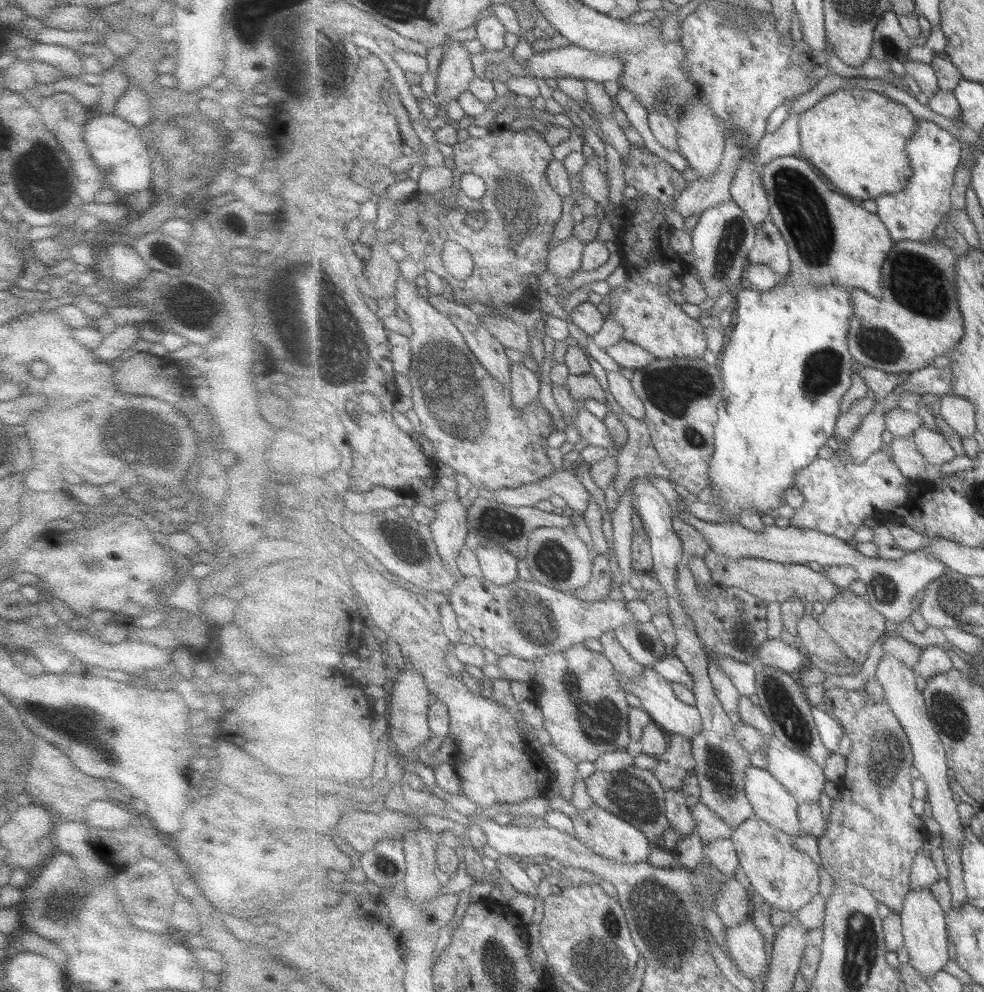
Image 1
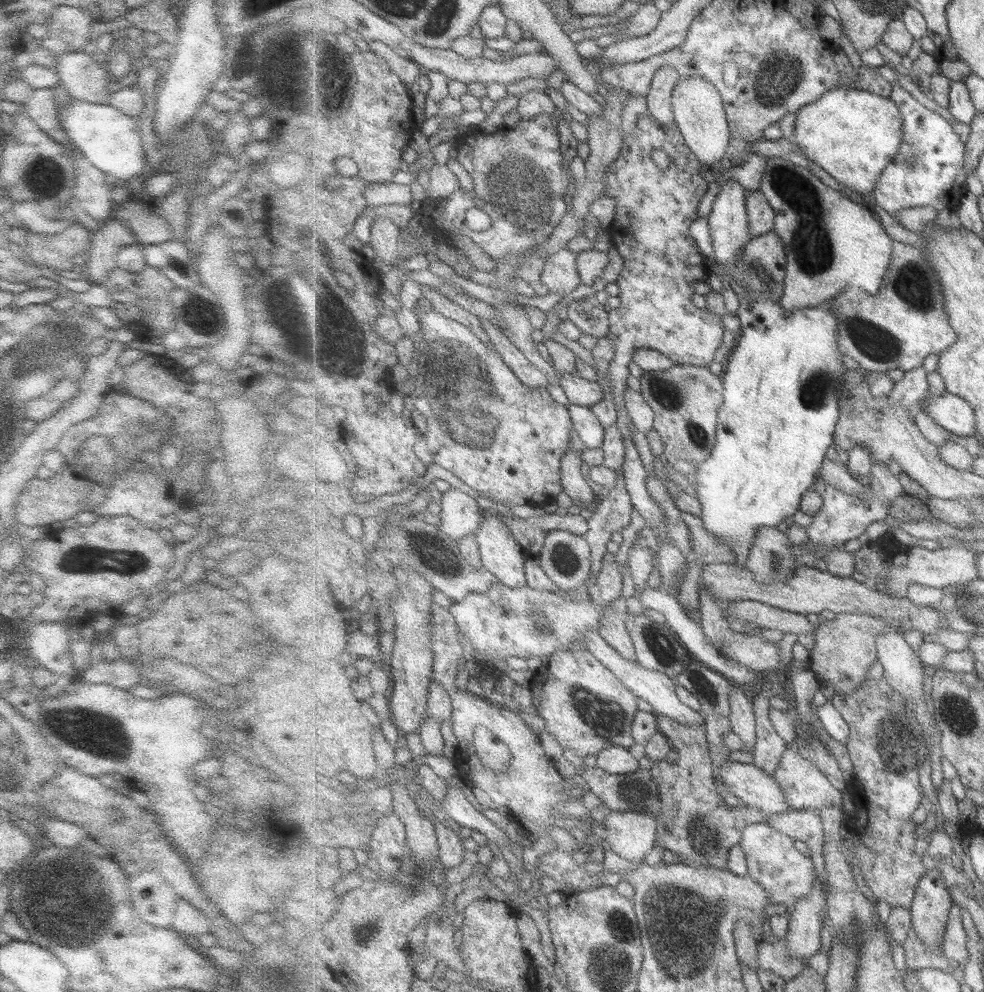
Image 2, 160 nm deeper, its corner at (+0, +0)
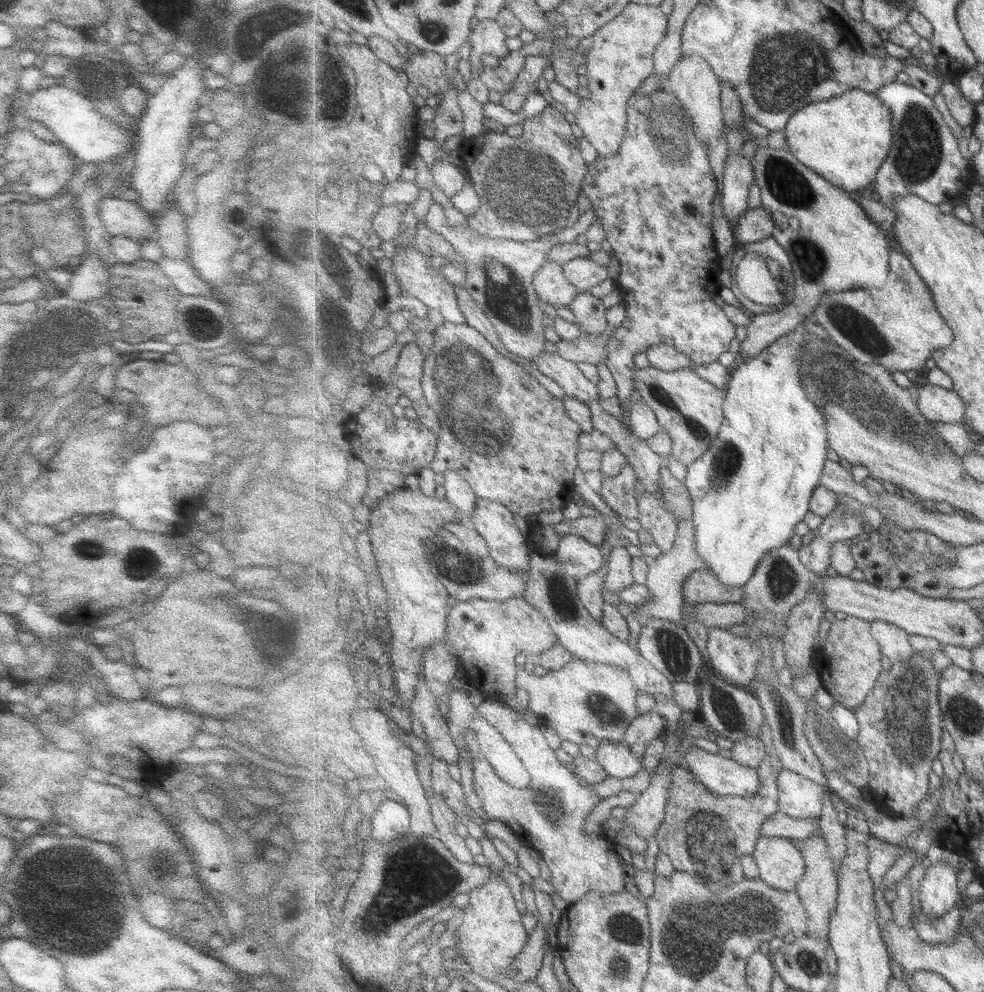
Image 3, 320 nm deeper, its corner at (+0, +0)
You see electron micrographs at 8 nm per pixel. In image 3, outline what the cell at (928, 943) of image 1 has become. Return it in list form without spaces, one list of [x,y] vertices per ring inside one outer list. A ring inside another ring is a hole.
[[[931,864],[920,882],[921,909],[929,918],[941,918],[959,906],[962,894],[959,891],[958,870],[950,864]]]

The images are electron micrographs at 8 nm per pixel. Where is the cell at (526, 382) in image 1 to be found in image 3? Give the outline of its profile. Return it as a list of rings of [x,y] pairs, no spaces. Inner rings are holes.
[[[457,287],[458,299],[462,313],[464,314],[466,324],[478,330],[487,340],[491,341],[501,352],[510,359],[515,360],[515,355],[511,354],[500,343],[497,331],[489,317],[483,312],[483,309],[474,301],[474,298],[469,294],[465,287]]]

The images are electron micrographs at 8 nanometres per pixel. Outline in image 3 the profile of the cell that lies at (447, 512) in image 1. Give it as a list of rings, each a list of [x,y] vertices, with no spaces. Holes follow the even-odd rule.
[[[450,470],[444,473],[446,481],[442,484],[446,490],[446,499],[460,512],[460,515],[465,518],[466,523],[470,524],[472,512],[475,510],[478,496],[476,492],[469,486],[467,480],[455,472]]]

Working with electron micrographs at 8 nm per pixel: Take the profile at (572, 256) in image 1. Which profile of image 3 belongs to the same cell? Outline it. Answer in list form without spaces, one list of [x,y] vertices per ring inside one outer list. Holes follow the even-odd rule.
[[[548,260],[534,276],[538,298],[555,309],[570,306],[580,293],[565,276],[564,265]]]

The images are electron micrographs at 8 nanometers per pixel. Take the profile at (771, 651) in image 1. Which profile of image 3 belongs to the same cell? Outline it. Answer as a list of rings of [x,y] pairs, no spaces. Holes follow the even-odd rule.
[[[709,629],[709,668],[729,684],[751,689],[764,654],[748,638],[734,636],[727,629]]]

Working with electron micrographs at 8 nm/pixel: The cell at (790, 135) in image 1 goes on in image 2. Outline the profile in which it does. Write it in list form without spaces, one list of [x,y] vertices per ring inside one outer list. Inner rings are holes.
[[[751,152],[751,156],[747,157],[747,161],[743,162],[739,167],[731,167],[723,171],[721,179],[737,181],[742,184],[748,192],[761,190],[762,175],[765,172],[767,160],[765,156],[761,156],[756,152]]]

